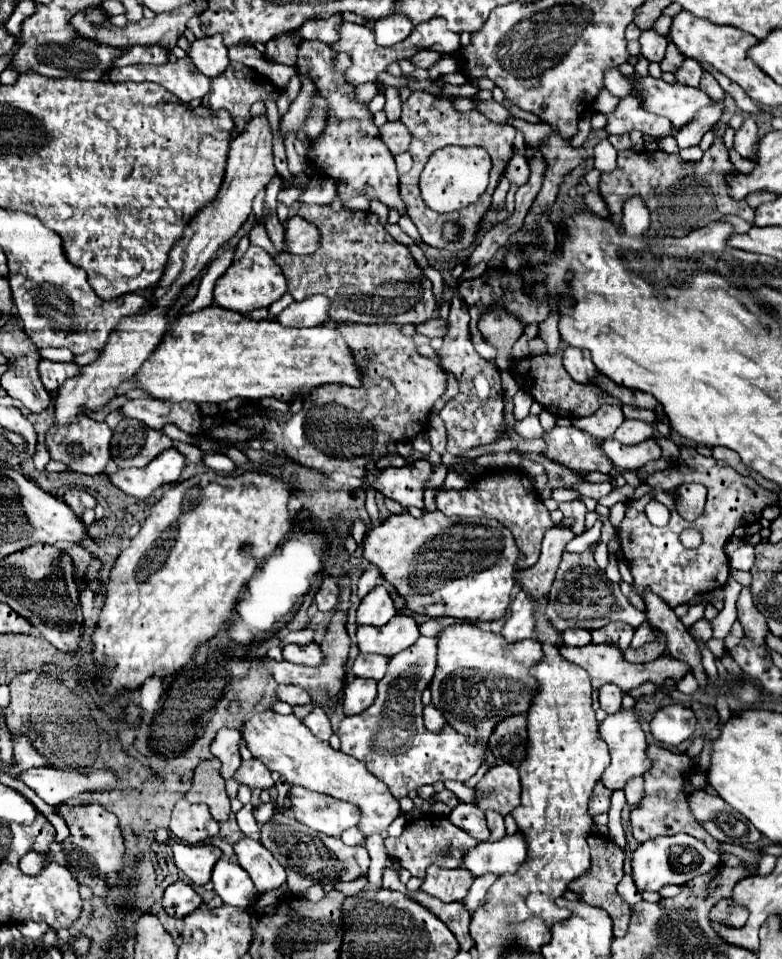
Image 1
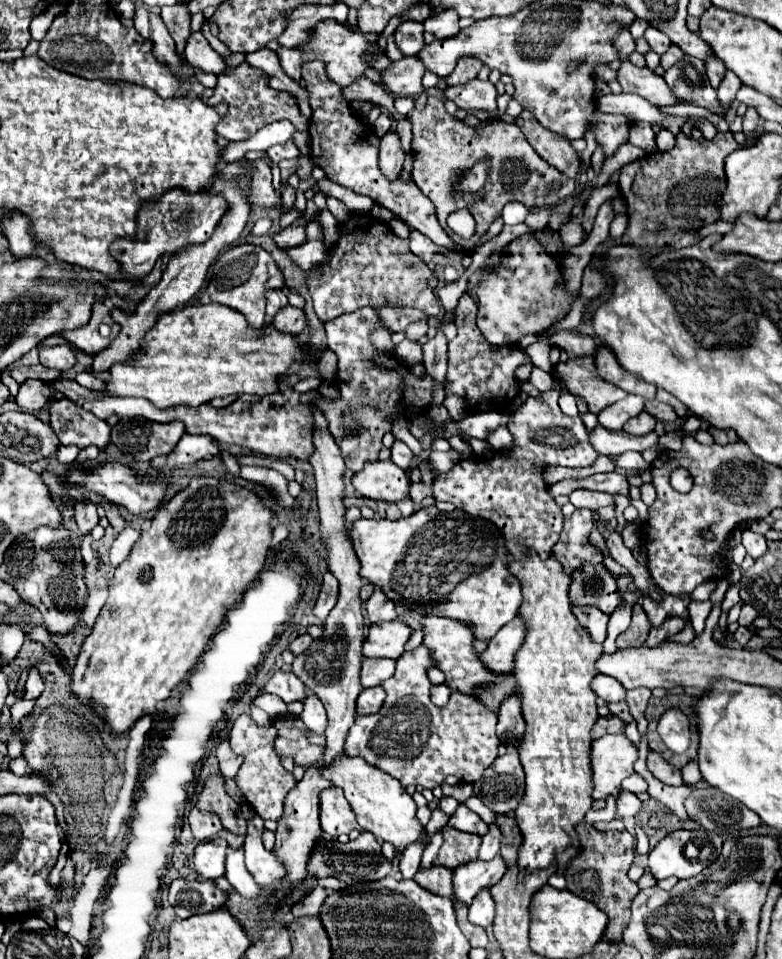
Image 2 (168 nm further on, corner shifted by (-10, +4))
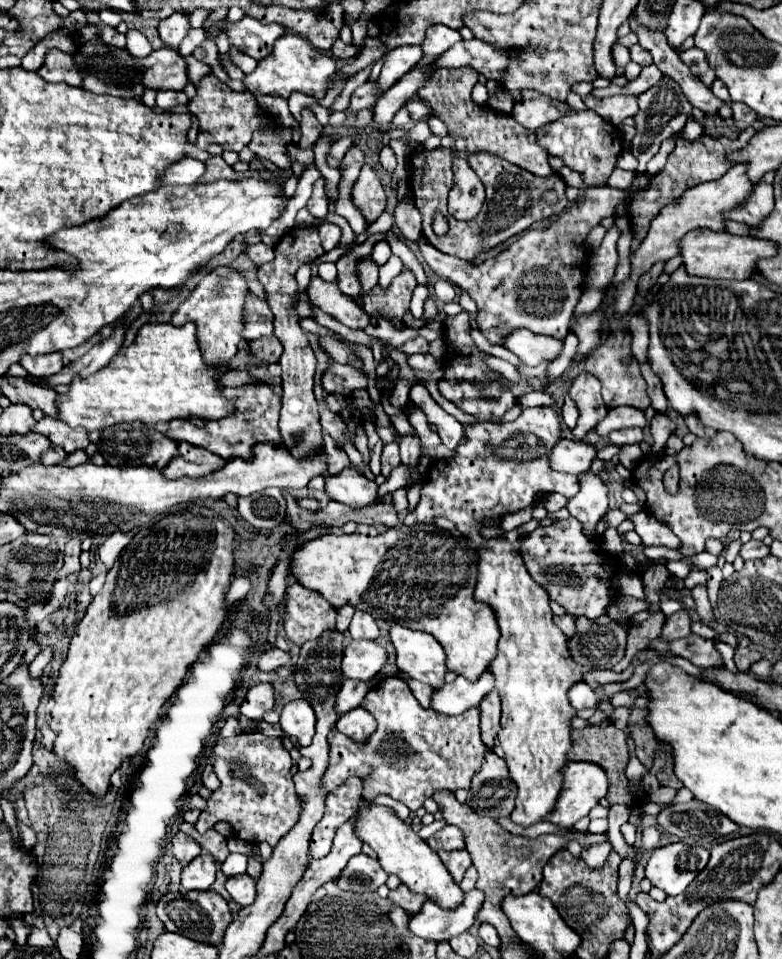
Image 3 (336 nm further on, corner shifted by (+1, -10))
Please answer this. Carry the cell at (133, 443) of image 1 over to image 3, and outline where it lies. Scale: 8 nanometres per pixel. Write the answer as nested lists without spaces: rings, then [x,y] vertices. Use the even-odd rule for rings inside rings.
[[[123,423],[115,427],[107,427],[101,431],[99,453],[109,465],[125,467],[125,465],[151,465],[157,469],[165,469],[167,463],[177,455],[177,441],[159,433],[153,427],[143,427],[143,423]]]

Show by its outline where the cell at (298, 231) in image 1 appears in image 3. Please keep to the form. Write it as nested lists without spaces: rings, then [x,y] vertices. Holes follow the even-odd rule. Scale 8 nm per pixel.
[[[257,243],[257,245],[249,245],[245,249],[245,253],[249,255],[249,259],[255,263],[255,265],[263,265],[263,263],[269,263],[273,259],[273,249],[267,247],[265,243]]]

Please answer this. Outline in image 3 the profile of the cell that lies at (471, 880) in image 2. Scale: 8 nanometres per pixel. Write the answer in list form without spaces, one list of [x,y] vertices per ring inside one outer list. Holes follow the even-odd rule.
[[[473,889],[465,893],[463,905],[453,911],[441,909],[437,903],[427,901],[423,909],[411,917],[409,931],[423,939],[431,939],[435,943],[449,941],[455,935],[471,929],[475,923],[475,915],[483,903],[483,893]]]

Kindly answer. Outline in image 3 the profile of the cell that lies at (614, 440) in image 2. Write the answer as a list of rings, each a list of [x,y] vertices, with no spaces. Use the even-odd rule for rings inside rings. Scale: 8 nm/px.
[[[559,439],[551,451],[551,469],[559,473],[579,475],[589,471],[591,461],[597,457],[597,449],[583,441]]]

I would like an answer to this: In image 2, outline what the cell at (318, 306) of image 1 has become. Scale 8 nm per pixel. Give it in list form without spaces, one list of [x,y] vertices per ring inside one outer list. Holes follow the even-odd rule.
[[[286,305],[286,307],[280,309],[278,315],[274,317],[274,327],[280,329],[280,331],[284,331],[284,333],[300,335],[300,333],[308,327],[308,317],[306,317],[304,309]]]

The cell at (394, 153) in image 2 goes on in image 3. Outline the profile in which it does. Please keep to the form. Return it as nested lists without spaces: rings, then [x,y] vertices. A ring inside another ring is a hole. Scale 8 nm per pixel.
[[[363,165],[361,175],[353,185],[351,197],[353,197],[353,205],[363,213],[365,221],[375,223],[387,203],[385,189],[381,187],[381,183],[377,179],[375,169],[371,169],[369,165]]]

